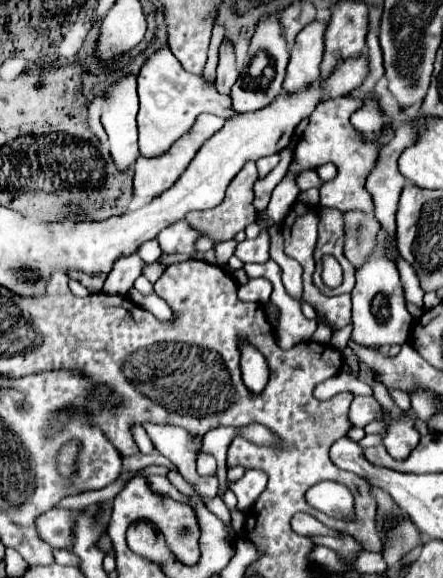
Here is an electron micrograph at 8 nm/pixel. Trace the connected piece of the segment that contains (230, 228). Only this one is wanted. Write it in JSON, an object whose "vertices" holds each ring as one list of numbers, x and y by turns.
{"vertices":[[248,162,244,164,244,168,234,176,234,180,230,182,228,190,226,190,226,198,220,206,208,210,208,212,190,212,186,216,186,222,198,230,200,234,204,234,206,238,210,238,214,244,220,244,220,242,226,242,226,240,232,240,240,230,244,230,246,224,254,222,256,220,256,210,252,206,252,186,254,182,258,180,258,168,254,162]]}

